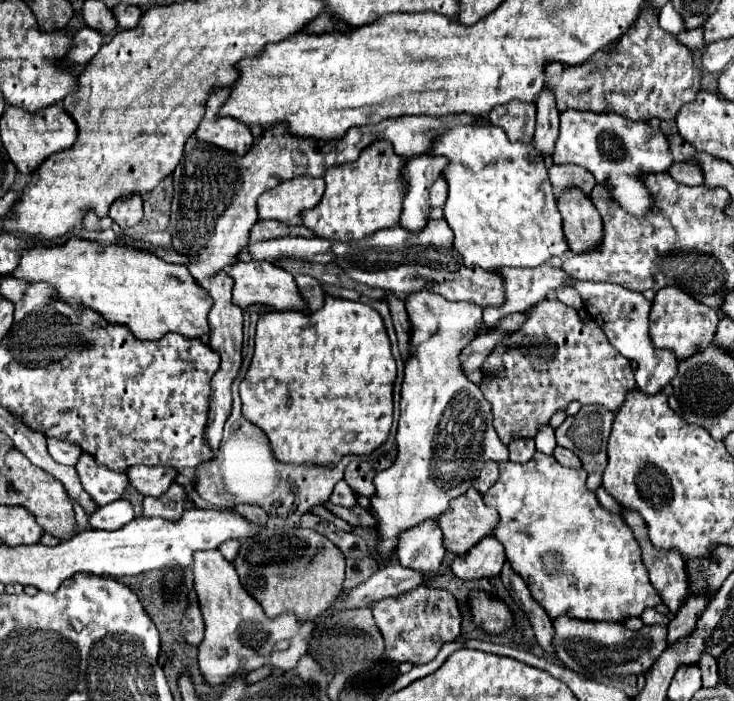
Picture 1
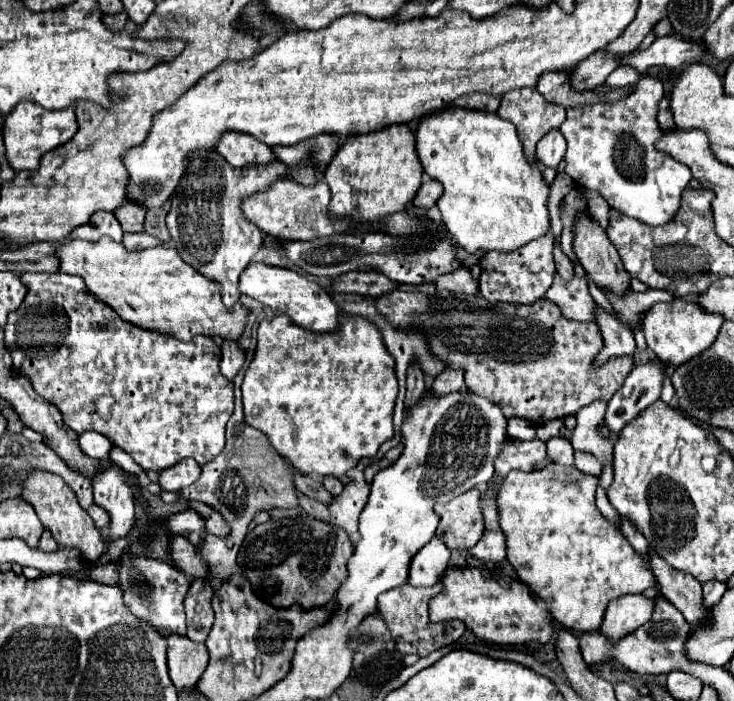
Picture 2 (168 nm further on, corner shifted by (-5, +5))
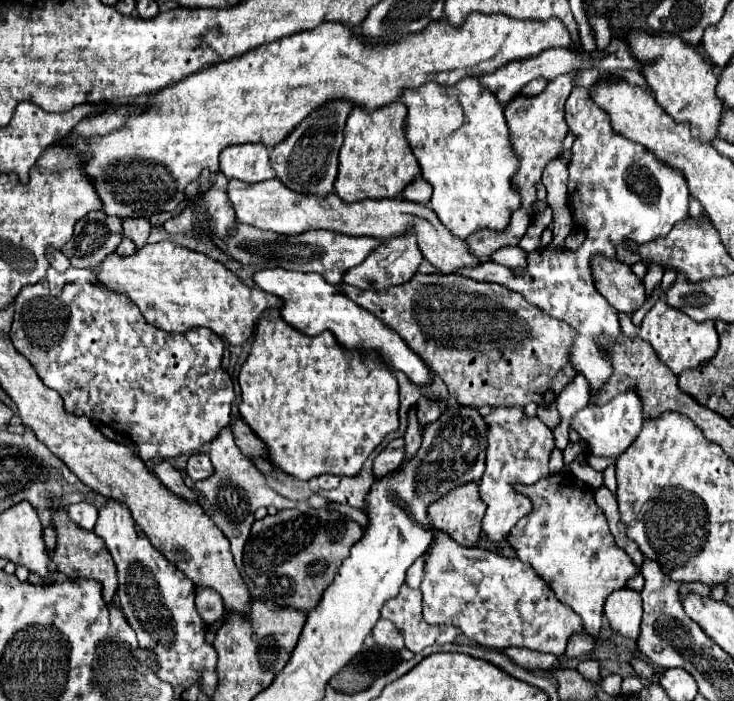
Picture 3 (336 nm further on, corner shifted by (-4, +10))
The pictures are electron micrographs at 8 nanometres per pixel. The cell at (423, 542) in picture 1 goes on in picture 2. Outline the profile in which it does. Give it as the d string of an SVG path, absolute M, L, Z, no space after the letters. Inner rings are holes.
M434 537L412 559L408 583L414 587L436 585L436 581L440 581L440 573L444 573L444 569L448 565L448 561L450 561L450 549L438 537Z

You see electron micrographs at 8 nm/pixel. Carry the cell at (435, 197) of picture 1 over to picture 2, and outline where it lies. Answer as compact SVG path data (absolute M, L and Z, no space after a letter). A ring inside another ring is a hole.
M428 179L428 181L424 181L422 187L418 189L418 193L416 193L412 205L414 205L414 207L420 207L420 209L434 207L436 201L440 199L440 195L442 195L442 185L440 185L438 181Z

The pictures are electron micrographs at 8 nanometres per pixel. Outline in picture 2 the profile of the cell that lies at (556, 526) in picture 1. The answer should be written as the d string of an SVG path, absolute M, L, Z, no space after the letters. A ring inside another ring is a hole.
M552 463L534 473L510 471L496 497L500 509L500 525L506 535L508 561L514 565L518 579L524 581L530 591L544 599L554 619L572 633L590 633L600 629L608 603L626 593L642 593L656 581L652 571L644 569L642 559L636 555L626 537L602 517L594 505L598 477L580 473L576 467L564 467Z

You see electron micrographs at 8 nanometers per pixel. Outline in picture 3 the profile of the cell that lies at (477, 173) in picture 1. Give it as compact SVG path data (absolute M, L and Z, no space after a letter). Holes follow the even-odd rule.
M463 78L461 84L447 88L427 82L417 90L403 92L403 104L409 110L405 134L419 160L421 176L433 186L429 204L439 220L463 240L477 230L503 232L511 222L511 214L521 208L521 192L511 182L521 162L513 150L507 120L503 120L503 106L487 92L487 88L479 88L477 78Z

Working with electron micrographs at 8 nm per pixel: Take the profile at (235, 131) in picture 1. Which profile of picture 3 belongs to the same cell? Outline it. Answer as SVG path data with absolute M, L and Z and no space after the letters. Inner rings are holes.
M239 144L227 146L221 152L221 172L227 178L237 178L243 182L261 182L275 178L275 170L269 162L269 150L263 144Z

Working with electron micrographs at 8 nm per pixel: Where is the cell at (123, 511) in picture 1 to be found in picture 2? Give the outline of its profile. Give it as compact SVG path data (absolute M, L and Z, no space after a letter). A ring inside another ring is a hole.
M92 505L86 513L92 517L94 525L96 525L100 531L104 531L104 529L110 525L110 523L108 523L108 513L106 513L104 509L100 509L98 505Z

